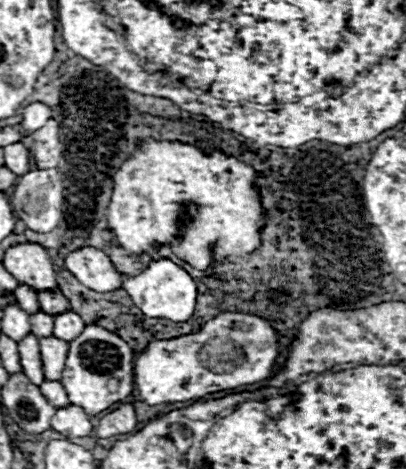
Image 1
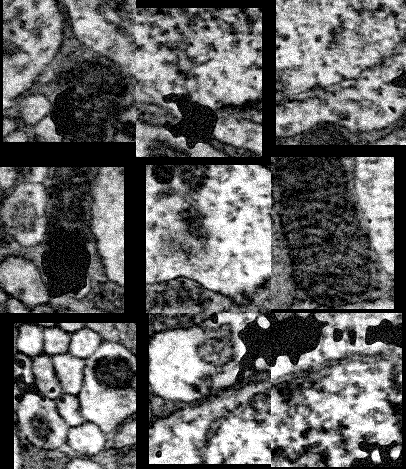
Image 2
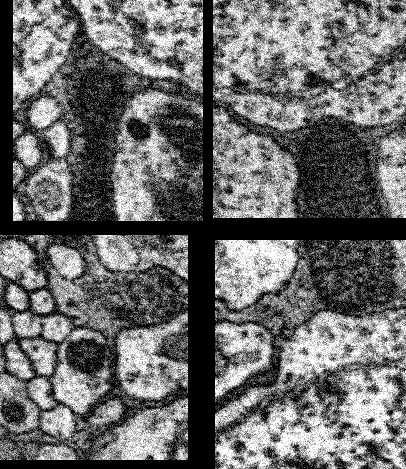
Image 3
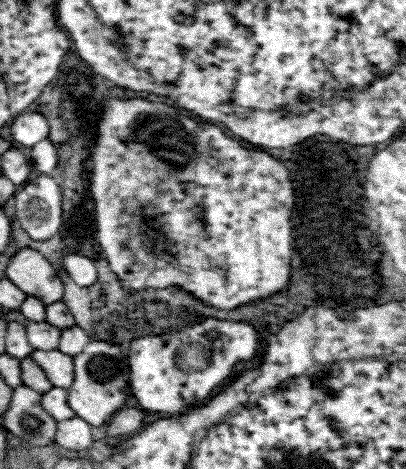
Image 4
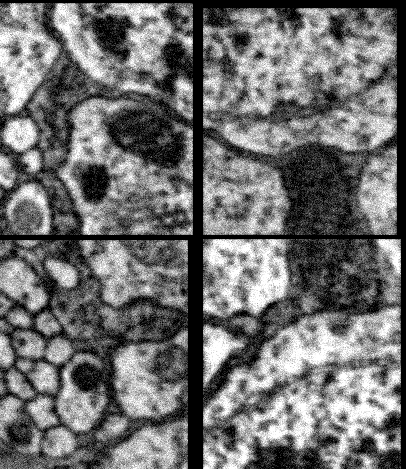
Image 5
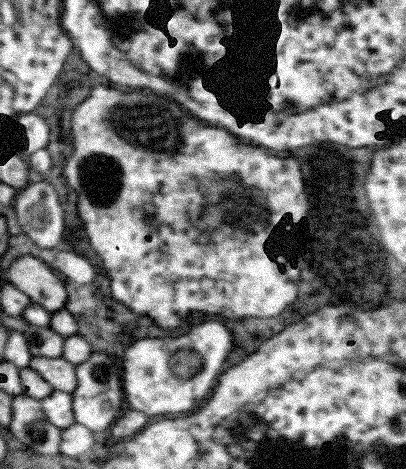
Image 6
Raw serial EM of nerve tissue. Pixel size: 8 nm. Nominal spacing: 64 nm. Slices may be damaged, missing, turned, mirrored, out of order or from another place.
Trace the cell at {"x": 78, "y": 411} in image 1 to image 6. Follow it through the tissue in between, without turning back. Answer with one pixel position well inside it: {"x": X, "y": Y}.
{"x": 77, "y": 440}

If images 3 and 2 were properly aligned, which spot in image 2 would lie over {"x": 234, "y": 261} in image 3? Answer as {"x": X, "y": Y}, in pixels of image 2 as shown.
{"x": 234, "y": 264}

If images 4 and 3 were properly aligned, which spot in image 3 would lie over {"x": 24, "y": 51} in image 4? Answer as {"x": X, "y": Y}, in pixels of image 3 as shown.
{"x": 36, "y": 37}

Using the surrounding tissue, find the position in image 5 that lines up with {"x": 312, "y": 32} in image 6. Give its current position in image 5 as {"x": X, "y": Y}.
{"x": 303, "y": 39}

